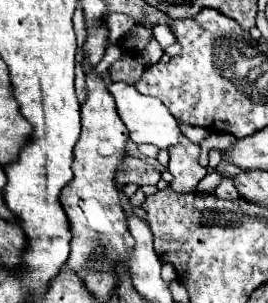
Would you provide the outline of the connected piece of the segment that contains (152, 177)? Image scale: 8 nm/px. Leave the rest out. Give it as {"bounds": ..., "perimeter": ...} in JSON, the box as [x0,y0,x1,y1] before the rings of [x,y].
{"bounds":[115,155,161,185],"perimeter":[[[125,155],[121,165],[117,167],[117,175],[115,175],[115,183],[127,185],[127,183],[135,183],[135,185],[157,185],[157,181],[161,179],[161,173],[147,165],[143,159],[135,159]]]}

